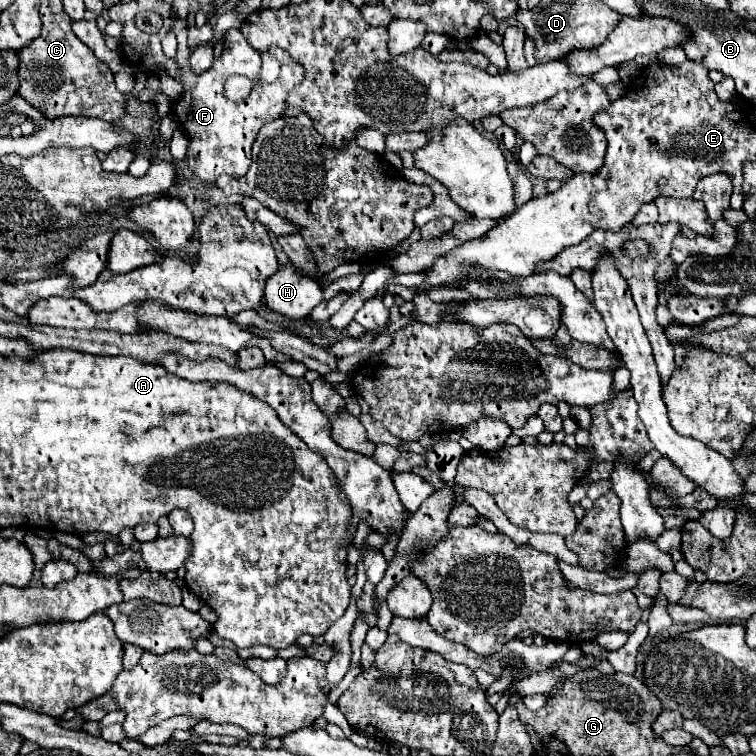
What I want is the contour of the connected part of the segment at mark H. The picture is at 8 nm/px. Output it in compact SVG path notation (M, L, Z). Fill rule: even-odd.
M286 263L266 279L266 307L290 319L302 319L310 315L310 311L322 299L324 295L320 285L314 279L300 275L292 263Z

